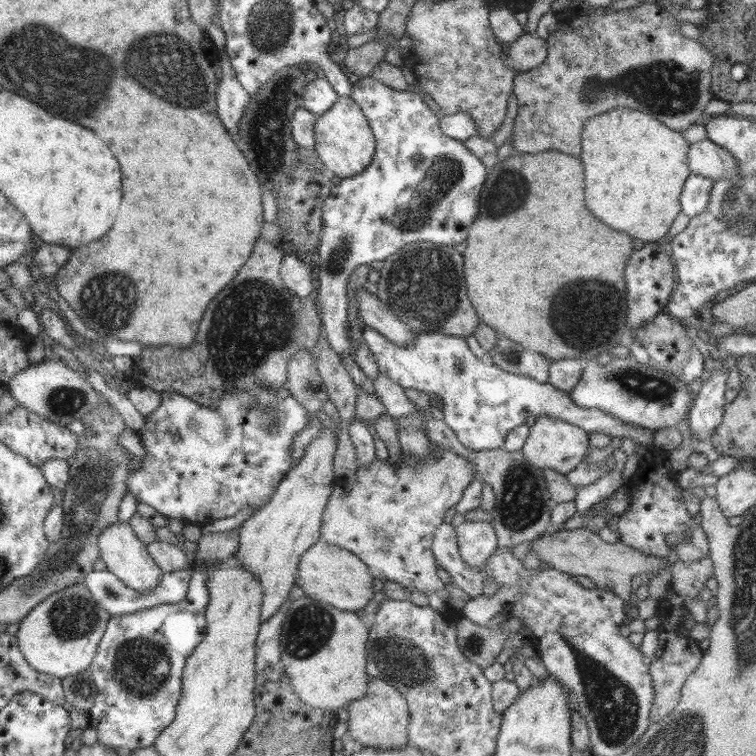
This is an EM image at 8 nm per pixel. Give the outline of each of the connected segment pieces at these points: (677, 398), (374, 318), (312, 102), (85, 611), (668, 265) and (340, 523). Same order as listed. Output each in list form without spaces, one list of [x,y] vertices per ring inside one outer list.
[[[613,356],[608,364],[602,366],[596,359],[584,361],[580,382],[566,393],[580,408],[602,409],[620,420],[656,431],[674,427],[680,420],[688,418],[692,397],[688,395],[687,385],[688,382],[675,376],[640,364],[632,356]]]
[[[368,284],[357,288],[355,301],[359,306],[362,324],[385,336],[398,346],[409,346],[417,335],[406,323],[403,323],[374,293]]]
[[[321,74],[306,83],[304,94],[300,98],[300,107],[320,117],[336,103],[338,98],[337,92]]]
[[[78,585],[61,589],[40,601],[19,622],[18,648],[38,672],[60,679],[78,674],[91,665],[109,617],[86,589]]]
[[[646,243],[640,250],[634,251],[628,262],[625,263],[626,286],[628,286],[627,293],[627,323],[629,332],[631,333],[635,328],[641,327],[646,321],[651,321],[657,314],[666,312],[664,307],[667,306],[671,299],[671,294],[676,287],[677,280],[674,278],[674,265],[671,260],[671,255],[664,252],[657,243]]]
[[[417,410],[408,416],[396,418],[402,459],[390,463],[390,458],[380,461],[375,458],[368,467],[358,466],[356,480],[348,482],[343,477],[335,478],[328,503],[324,508],[320,526],[321,540],[340,546],[355,554],[367,564],[374,580],[393,581],[402,584],[408,591],[438,594],[445,585],[438,578],[431,546],[436,528],[444,523],[446,512],[458,504],[472,480],[478,478],[476,468],[464,455],[456,455],[446,449],[436,448],[432,453],[432,440],[425,433],[423,420],[426,414]]]

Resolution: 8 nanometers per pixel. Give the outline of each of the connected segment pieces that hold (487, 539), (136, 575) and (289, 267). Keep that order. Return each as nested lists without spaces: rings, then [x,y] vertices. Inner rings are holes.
[[[465,521],[455,528],[461,557],[468,566],[479,571],[499,547],[494,528],[488,522]]]
[[[118,520],[114,525],[104,528],[98,539],[101,559],[106,563],[107,571],[116,575],[122,583],[140,593],[148,594],[150,589],[160,583],[162,570],[149,555],[146,545],[129,526],[128,522]]]
[[[296,253],[284,254],[279,268],[284,286],[301,298],[314,293],[316,284],[312,278],[311,268],[303,256]]]

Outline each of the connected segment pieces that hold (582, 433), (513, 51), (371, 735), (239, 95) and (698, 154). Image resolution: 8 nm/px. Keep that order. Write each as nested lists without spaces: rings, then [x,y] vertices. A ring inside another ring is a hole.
[[[539,416],[535,418],[534,424],[529,428],[528,439],[523,449],[526,462],[542,470],[550,468],[562,475],[568,475],[570,471],[576,469],[578,464],[583,462],[583,458],[589,448],[589,432],[583,428],[570,424],[564,419],[553,416]]]
[[[522,34],[509,47],[509,65],[515,72],[526,72],[535,69],[547,57],[548,43],[536,34]]]
[[[369,677],[365,695],[347,706],[349,714],[347,734],[360,742],[364,747],[391,750],[404,748],[408,742],[409,712],[407,700],[402,693],[391,684],[378,678]]]
[[[224,50],[219,51],[220,59],[217,64],[221,66],[223,75],[217,84],[216,102],[218,102],[218,118],[222,120],[222,124],[226,126],[226,130],[232,136],[232,140],[237,143],[240,148],[240,136],[238,136],[238,126],[240,120],[244,116],[246,105],[250,102],[248,92],[238,82],[236,72],[230,64],[229,56]]]
[[[707,138],[689,143],[686,156],[691,172],[709,179],[726,178],[739,173],[739,162],[735,156]]]

